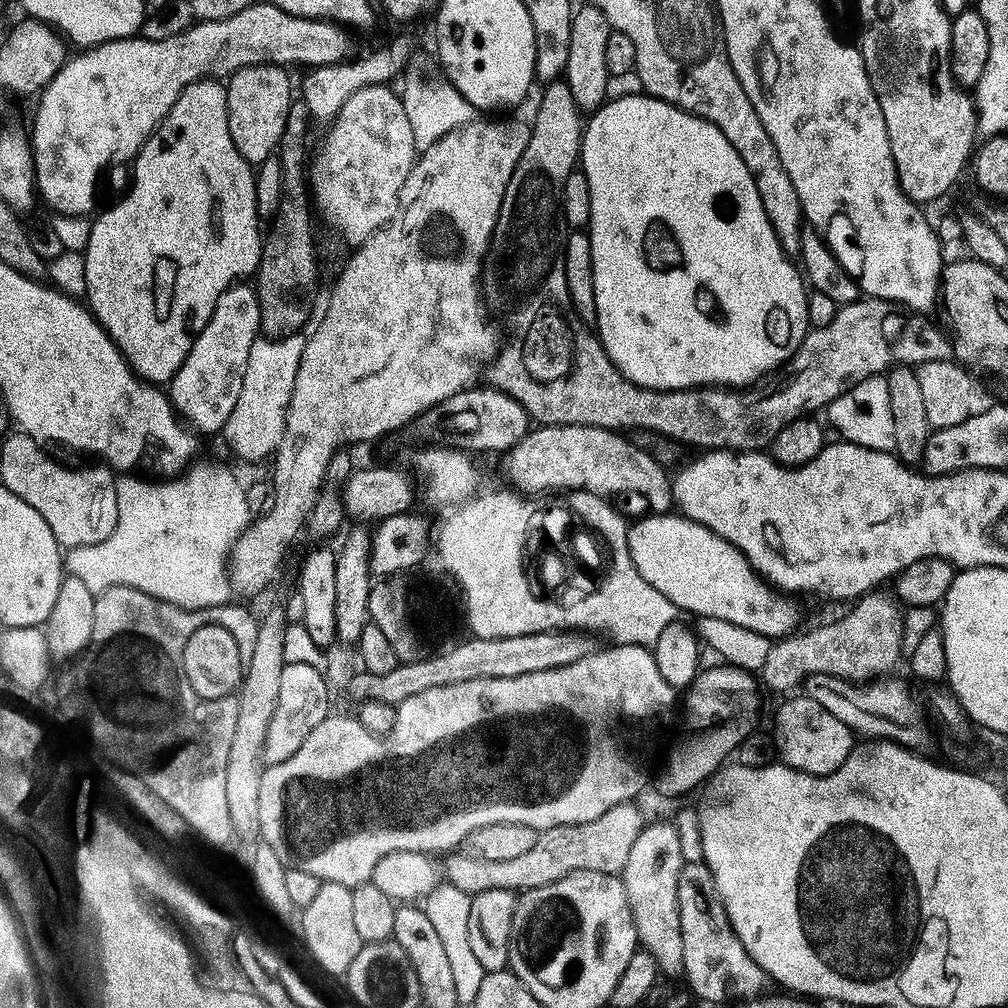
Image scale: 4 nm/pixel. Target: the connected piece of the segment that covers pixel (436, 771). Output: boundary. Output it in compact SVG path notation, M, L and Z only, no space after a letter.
M618 643L609 647L601 647L586 658L578 658L578 662L570 662L570 666L558 666L554 670L538 670L534 674L518 674L514 678L470 678L468 682L454 682L448 686L434 686L434 690L422 690L422 694L414 694L414 698L406 698L401 704L395 705L394 726L383 734L366 730L366 726L362 726L355 715L329 714L322 722L318 722L318 726L314 726L314 730L310 730L310 734L306 734L302 746L298 746L290 758L265 767L258 795L258 817L261 823L259 835L270 844L288 868L306 870L306 874L314 874L321 882L344 884L353 889L357 884L369 883L378 860L392 851L448 854L463 845L466 834L482 826L510 822L543 830L594 822L594 818L606 814L610 806L635 801L644 783L650 780L648 764L644 761L648 736L656 740L663 734L664 727L672 720L672 711L675 708L677 711L678 692L668 685L662 674L658 674L658 666L647 647Z

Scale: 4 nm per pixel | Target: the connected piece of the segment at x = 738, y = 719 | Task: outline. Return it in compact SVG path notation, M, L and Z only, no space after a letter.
M730 663L696 673L686 689L688 697L682 700L684 733L676 748L669 750L664 772L654 776L654 784L656 780L656 788L662 795L684 796L720 771L742 738L749 736L757 727L756 707L760 704L760 696L756 693L756 684L758 688L757 677L751 671Z

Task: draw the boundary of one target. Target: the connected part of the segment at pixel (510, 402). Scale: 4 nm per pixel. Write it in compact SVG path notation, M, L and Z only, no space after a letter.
M491 386L476 387L465 391L466 410L456 413L454 419L450 418L444 424L446 433L454 433L453 447L469 454L477 454L476 452L502 454L511 451L512 447L531 429L531 417L516 399L510 398L505 392Z

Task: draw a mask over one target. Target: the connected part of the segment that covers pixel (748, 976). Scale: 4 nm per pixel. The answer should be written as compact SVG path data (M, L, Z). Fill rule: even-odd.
M685 863L684 873L678 882L678 910L682 926L682 962L684 963L682 976L683 979L688 979L687 987L697 1001L709 1000L712 1004L724 1004L727 1000L733 1000L733 1002L751 1000L752 997L761 995L767 989L764 987L769 987L770 981L762 970L762 966L758 966L758 962L750 958L746 946L742 946L742 942L734 934L707 864Z

